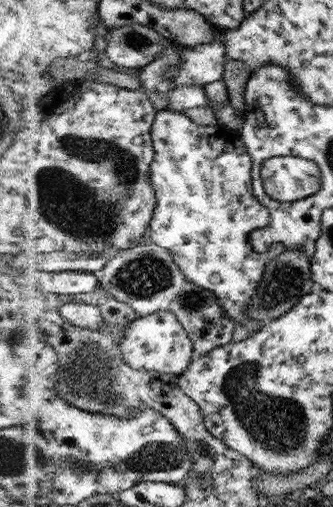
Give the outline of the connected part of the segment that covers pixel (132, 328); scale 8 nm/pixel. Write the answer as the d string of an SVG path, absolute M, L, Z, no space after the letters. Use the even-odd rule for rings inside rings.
M162 310L149 316L141 316L129 323L125 329L125 338L121 341L121 350L125 360L136 369L160 371L172 375L183 374L195 357L193 337L174 312Z

